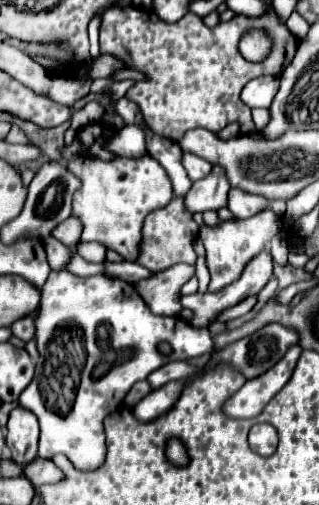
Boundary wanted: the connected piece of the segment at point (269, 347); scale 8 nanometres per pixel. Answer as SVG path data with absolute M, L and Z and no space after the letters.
M269 324L263 330L247 336L235 344L229 344L219 352L219 360L233 364L247 378L255 378L283 358L285 350L297 344L297 332L281 326Z

